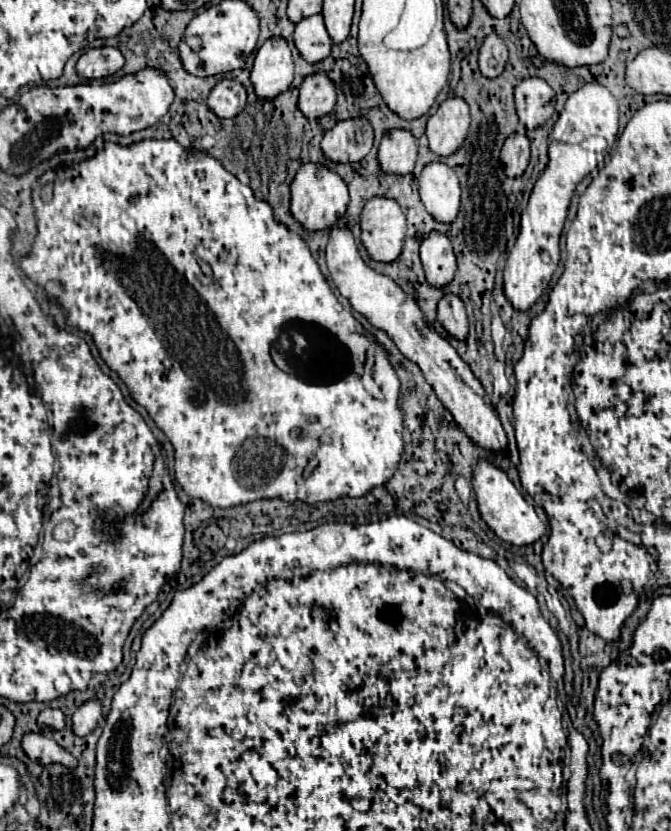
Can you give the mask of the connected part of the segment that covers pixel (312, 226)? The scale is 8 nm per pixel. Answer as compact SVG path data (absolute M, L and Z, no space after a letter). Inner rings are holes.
M308 163L300 167L298 175L292 183L292 201L290 201L290 213L292 217L308 231L322 231L328 227L334 227L340 217L344 217L348 207L348 187L346 183L330 169Z

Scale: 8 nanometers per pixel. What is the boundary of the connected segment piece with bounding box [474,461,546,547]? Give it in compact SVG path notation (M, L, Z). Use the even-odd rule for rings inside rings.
M480 461L476 465L474 493L476 493L476 501L478 501L478 509L480 509L482 519L502 541L516 545L516 547L524 547L524 545L536 543L546 533L546 525L538 519L534 507L526 503L526 499L514 487L514 483L508 479L508 475L502 469L494 467L492 463Z

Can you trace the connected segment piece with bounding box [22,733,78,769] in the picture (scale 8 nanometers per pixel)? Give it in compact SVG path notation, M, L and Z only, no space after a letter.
M24 733L22 749L30 759L38 761L40 765L60 763L70 769L74 769L78 765L78 761L68 751L64 751L56 741L44 737L42 733Z

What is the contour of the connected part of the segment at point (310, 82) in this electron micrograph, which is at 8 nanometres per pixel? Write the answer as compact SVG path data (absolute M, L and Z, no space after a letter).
M326 73L308 75L300 87L298 109L308 119L320 119L328 115L336 105L336 89Z

